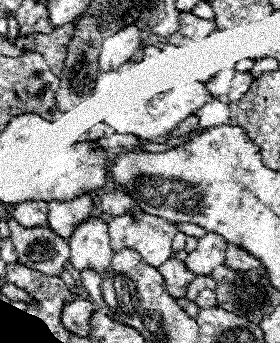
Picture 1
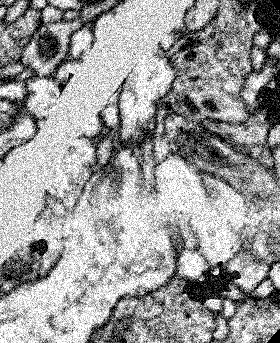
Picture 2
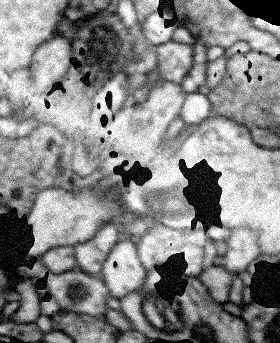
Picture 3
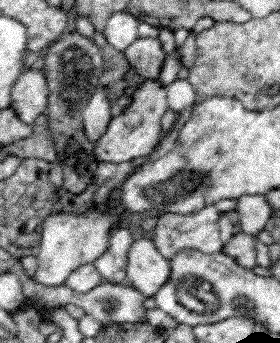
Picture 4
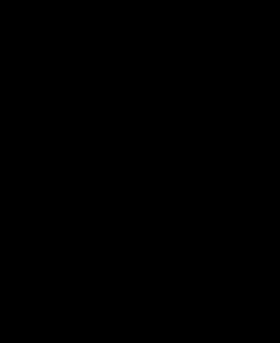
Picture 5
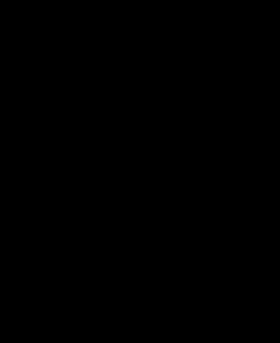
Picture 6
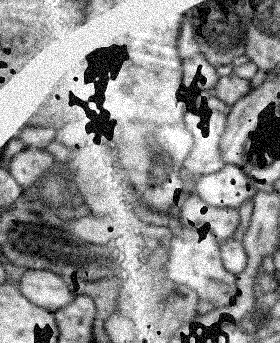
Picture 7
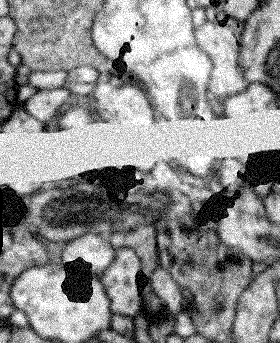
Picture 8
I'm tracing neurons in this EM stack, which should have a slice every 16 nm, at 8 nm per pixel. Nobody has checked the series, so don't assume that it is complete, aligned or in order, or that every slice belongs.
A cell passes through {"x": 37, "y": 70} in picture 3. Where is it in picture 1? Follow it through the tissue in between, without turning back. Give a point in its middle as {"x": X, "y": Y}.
{"x": 67, "y": 4}

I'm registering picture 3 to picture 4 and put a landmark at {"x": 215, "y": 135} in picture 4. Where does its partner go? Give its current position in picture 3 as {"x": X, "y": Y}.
{"x": 215, "y": 157}

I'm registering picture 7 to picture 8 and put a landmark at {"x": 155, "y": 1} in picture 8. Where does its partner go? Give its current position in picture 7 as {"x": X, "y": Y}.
{"x": 149, "y": 70}

